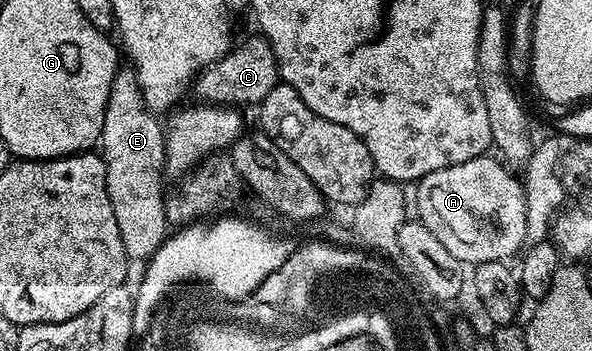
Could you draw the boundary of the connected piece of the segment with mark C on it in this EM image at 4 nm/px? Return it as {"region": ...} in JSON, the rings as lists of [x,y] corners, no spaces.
{"region":[[[254,33],[196,76],[195,88],[197,87],[198,95],[196,98],[201,101],[216,101],[221,105],[241,105],[237,103],[260,105],[278,82],[277,62],[269,40],[260,33]]]}

